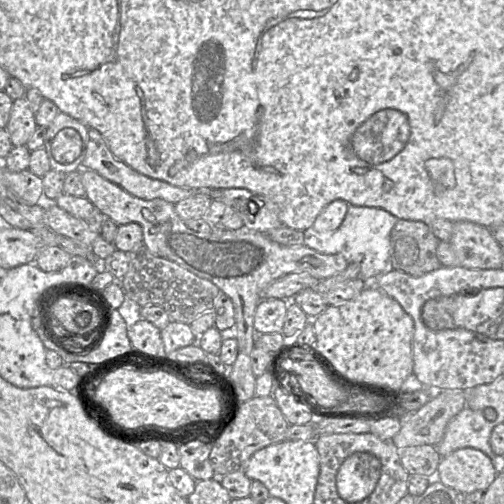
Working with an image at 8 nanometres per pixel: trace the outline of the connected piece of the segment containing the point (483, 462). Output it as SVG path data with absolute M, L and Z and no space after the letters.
M465 447L442 457L436 479L462 494L485 491L500 473L499 464L481 450Z

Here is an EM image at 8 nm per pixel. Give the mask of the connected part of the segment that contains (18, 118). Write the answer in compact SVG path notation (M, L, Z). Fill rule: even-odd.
M25 97L13 100L10 118L5 127L13 147L26 145L36 128L35 113Z

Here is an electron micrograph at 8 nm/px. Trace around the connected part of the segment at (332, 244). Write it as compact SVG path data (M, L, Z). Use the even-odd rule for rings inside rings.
M349 205L343 222L335 231L317 232L312 228L303 231L304 245L319 253L342 255L348 263L358 263L360 265L359 277L362 278L367 285L372 284L372 281L376 280L380 274L389 268L390 234L397 221L397 217L382 208Z

